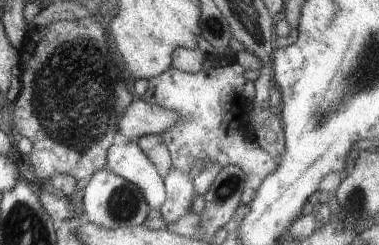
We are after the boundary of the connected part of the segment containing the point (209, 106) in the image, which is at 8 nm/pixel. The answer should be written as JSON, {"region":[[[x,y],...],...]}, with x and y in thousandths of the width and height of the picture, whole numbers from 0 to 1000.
{"region":[[[607,216],[544,233],[525,294],[485,298],[451,273],[391,327],[391,363],[369,396],[391,429],[427,433],[464,457],[475,482],[454,522],[417,543],[449,620],[454,678],[464,694],[520,710],[509,669],[530,637],[549,645],[544,682],[575,661],[588,682],[623,673],[644,702],[646,767],[633,800],[633,837],[654,837],[675,800],[686,743],[734,678],[734,657],[691,612],[652,531],[660,420],[641,384],[652,335],[644,298],[646,282]]]}

